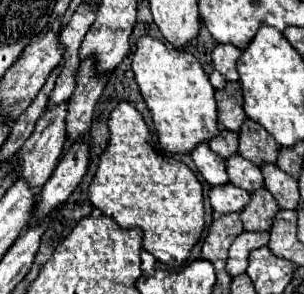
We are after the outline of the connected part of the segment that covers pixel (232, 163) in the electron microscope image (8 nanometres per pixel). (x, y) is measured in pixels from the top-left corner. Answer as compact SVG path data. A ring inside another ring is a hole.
M234 154L234 158L226 158L226 172L232 184L242 186L248 192L254 192L256 188L262 188L264 178L258 166L242 158L240 154Z

